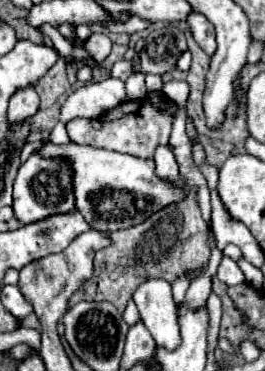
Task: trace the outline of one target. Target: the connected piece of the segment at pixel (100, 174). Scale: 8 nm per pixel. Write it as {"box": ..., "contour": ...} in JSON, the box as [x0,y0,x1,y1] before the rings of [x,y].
{"box":[35,139,183,231],"contour":[[[43,139],[43,147],[35,153],[45,159],[69,161],[69,169],[73,173],[75,205],[83,213],[85,221],[99,231],[119,231],[139,225],[155,211],[183,197],[183,191],[177,185],[169,185],[155,175],[155,163],[147,159],[137,159],[125,153],[89,145],[77,145],[73,141],[55,145],[49,139]]]}

